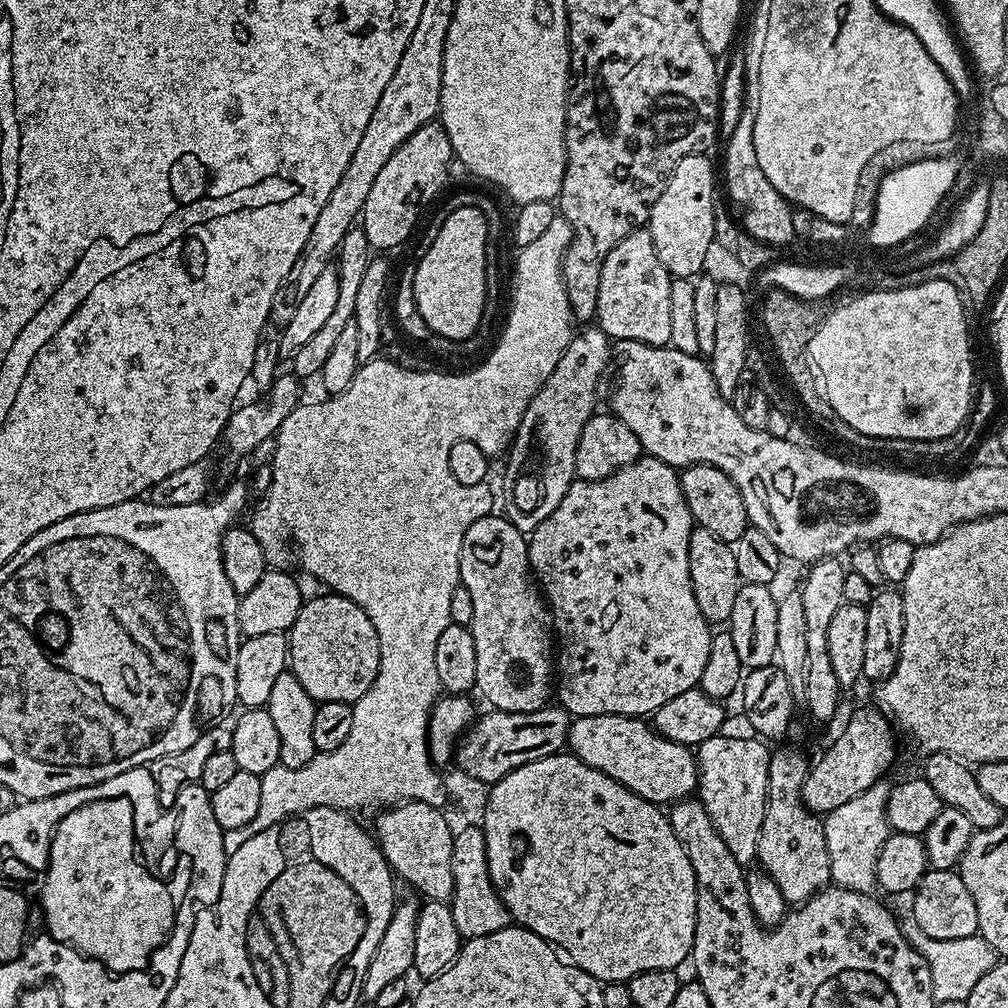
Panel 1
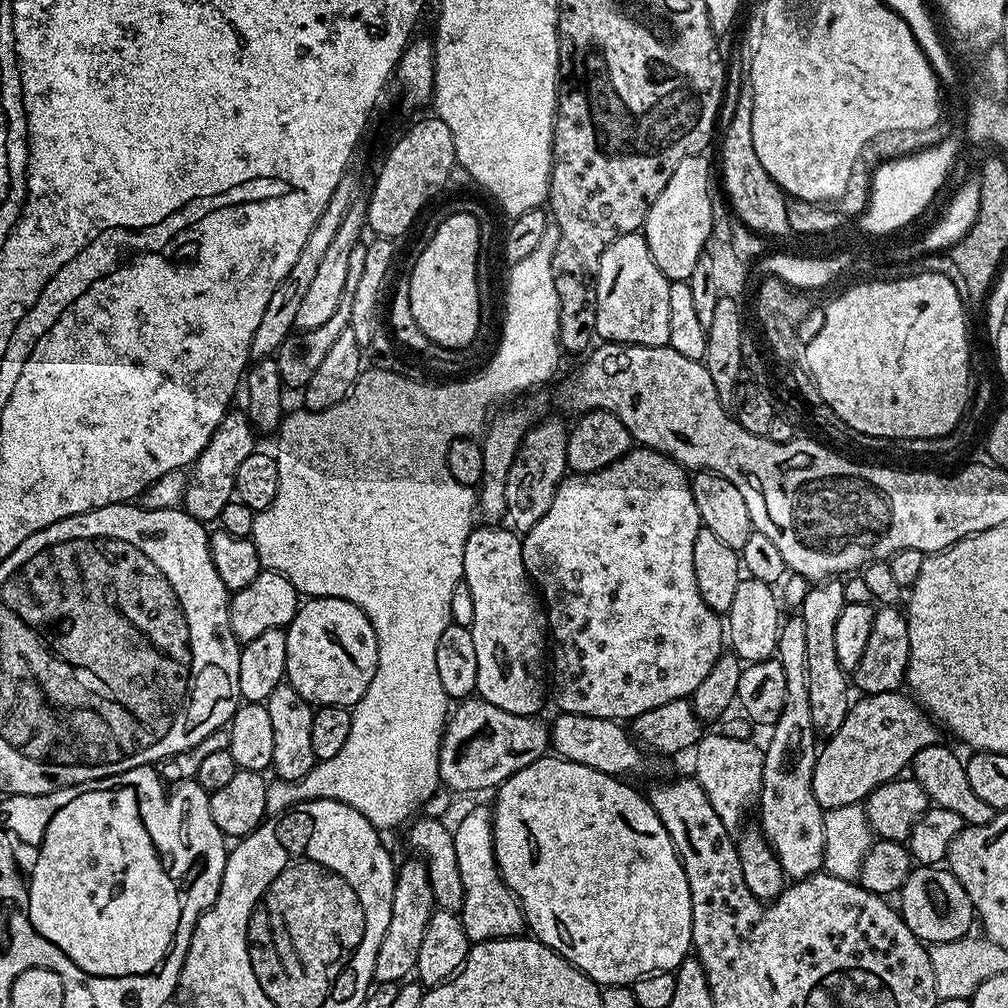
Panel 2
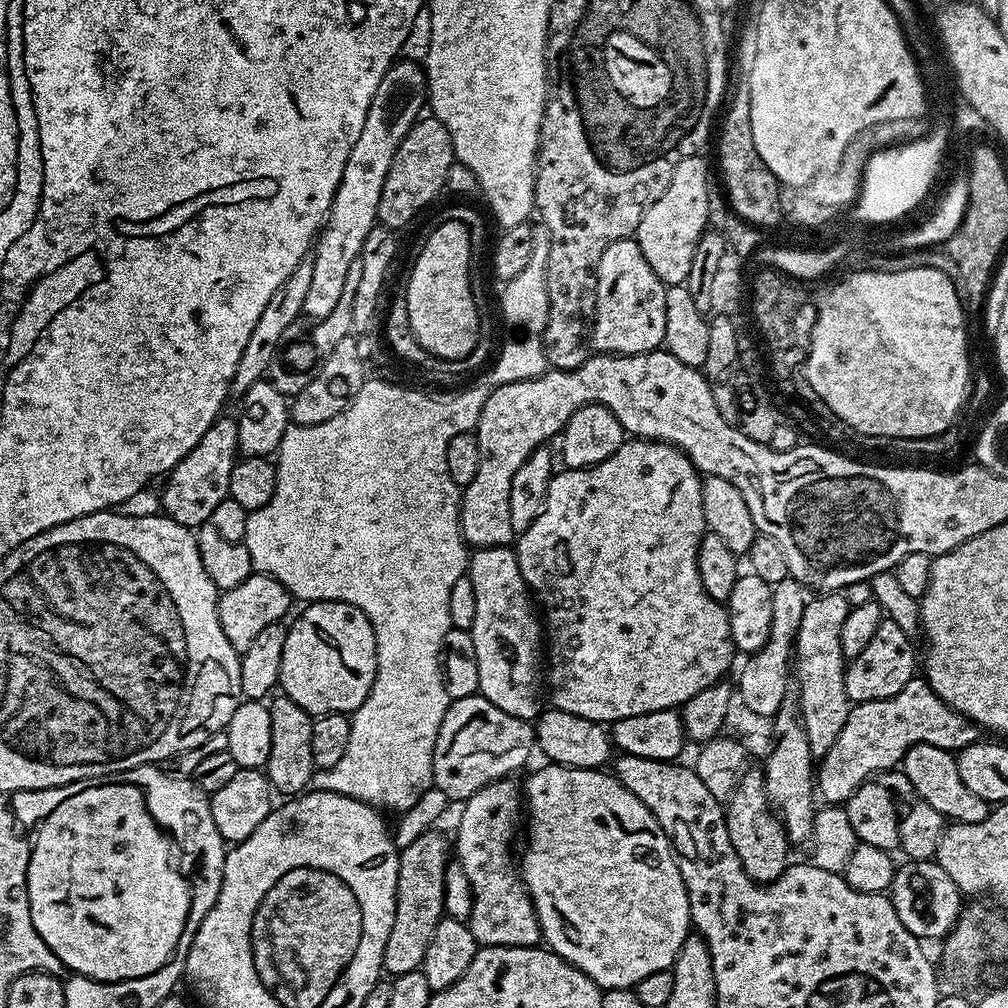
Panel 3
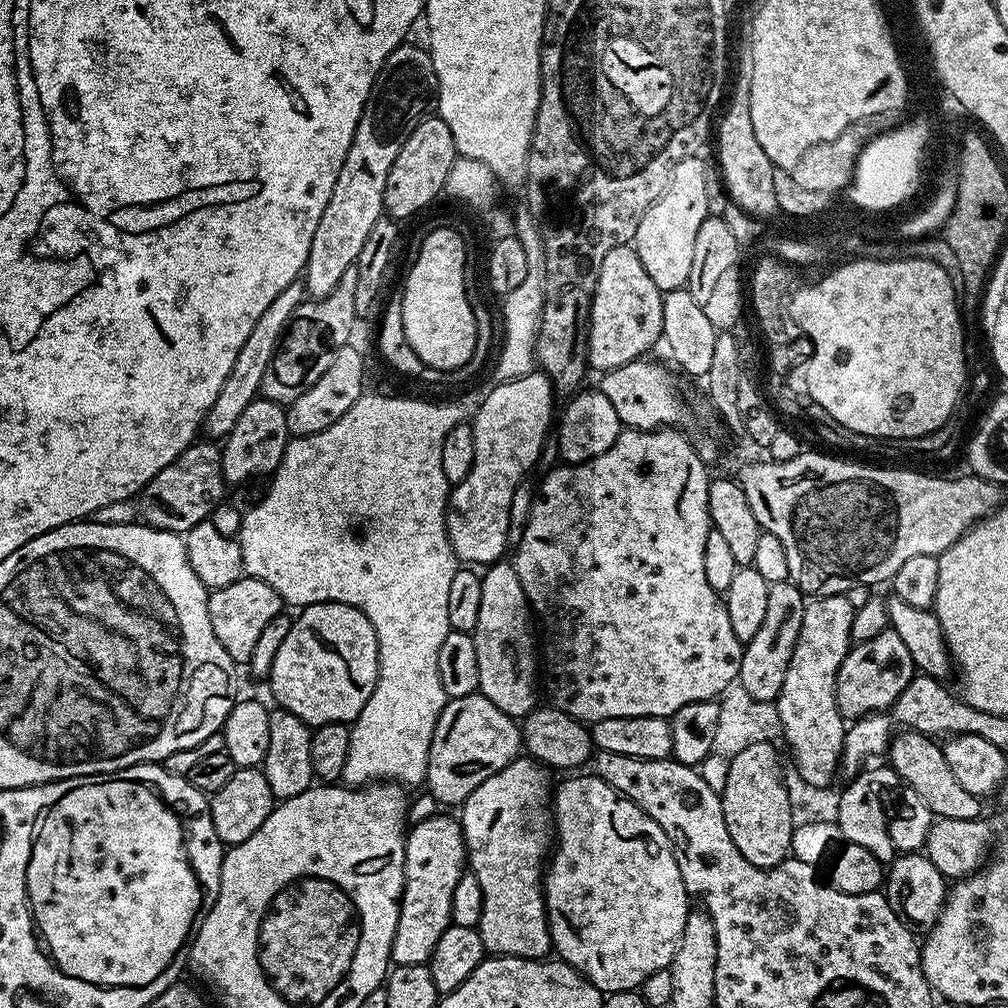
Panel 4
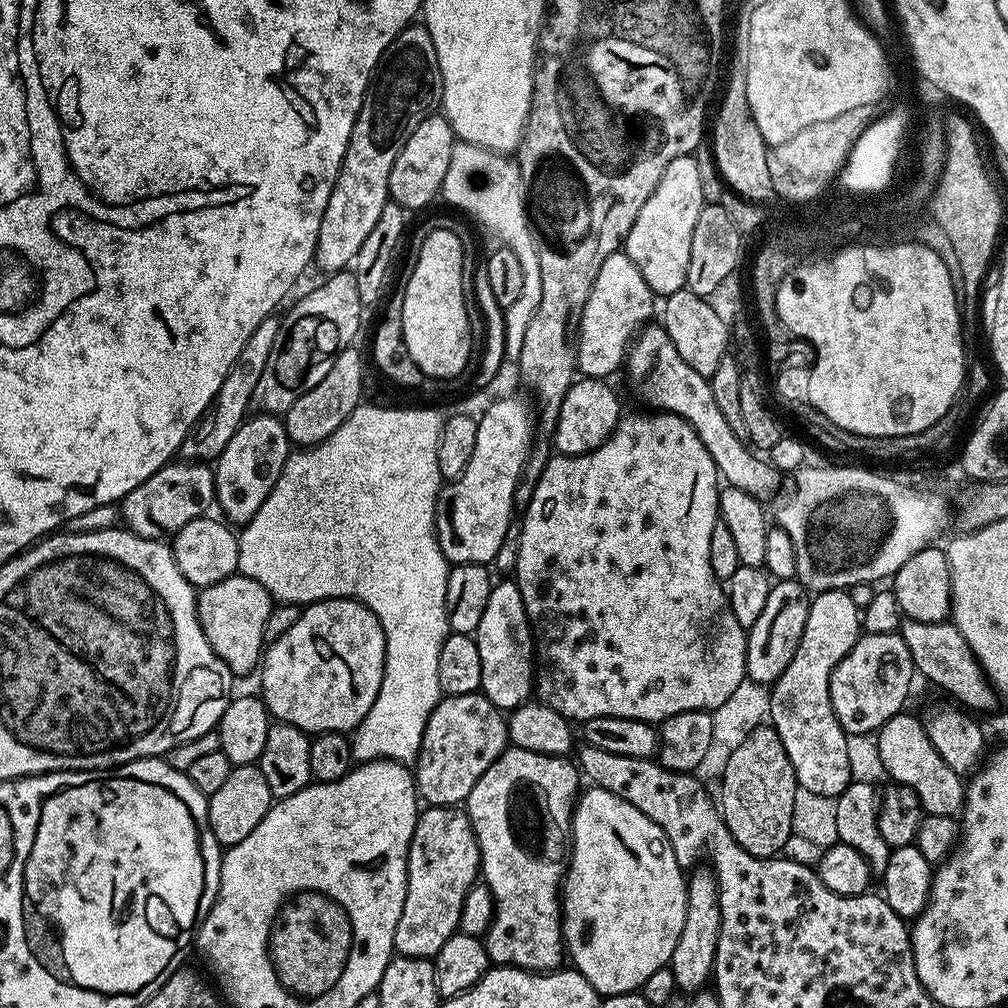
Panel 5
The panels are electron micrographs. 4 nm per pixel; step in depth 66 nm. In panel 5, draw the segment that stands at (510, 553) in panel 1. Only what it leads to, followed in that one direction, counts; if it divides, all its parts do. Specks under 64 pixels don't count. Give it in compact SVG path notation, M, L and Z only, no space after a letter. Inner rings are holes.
M504 578L500 581L493 583L490 598L486 598L486 610L482 610L482 622L478 622L474 639L482 662L480 692L495 708L511 710L520 704L529 703L534 692L534 637L532 625L528 623L526 606L522 602L522 594L518 590L515 579Z

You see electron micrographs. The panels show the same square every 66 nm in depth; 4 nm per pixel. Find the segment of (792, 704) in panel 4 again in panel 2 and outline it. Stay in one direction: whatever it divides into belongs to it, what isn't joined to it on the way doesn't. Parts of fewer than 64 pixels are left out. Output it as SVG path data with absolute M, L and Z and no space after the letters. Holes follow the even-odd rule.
M836 578L809 587L802 605L806 626L806 674L810 696L810 718L817 733L824 738L832 737L842 726L850 707L850 699L848 700L850 680L838 662L838 654L834 650L834 626L838 626L838 616L842 614L844 606L844 586Z

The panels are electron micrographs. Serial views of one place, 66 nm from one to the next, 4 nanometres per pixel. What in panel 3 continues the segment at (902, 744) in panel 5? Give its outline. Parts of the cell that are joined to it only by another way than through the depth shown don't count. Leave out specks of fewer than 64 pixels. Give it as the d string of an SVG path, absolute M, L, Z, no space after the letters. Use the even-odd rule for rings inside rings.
M926 744L914 745L904 756L903 768L909 786L917 792L915 795L930 806L934 806L934 810L938 810L938 814L942 814L949 821L957 824L977 824L988 816L990 811L988 801L978 798L978 794L973 794L962 783L955 755L951 751Z

